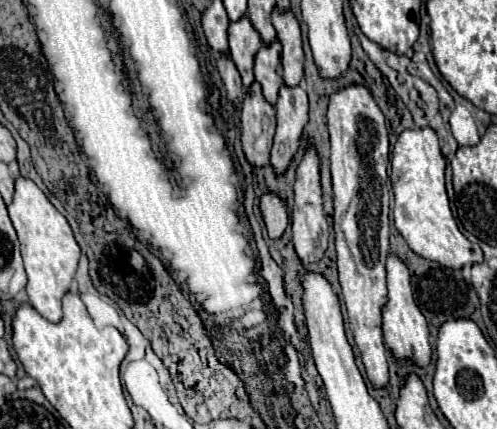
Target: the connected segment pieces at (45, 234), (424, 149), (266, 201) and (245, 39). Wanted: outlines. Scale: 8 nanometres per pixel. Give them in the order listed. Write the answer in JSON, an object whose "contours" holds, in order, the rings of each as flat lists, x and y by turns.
{"contours":[[[21,174,15,176,15,194,7,208,21,242,21,256,29,278,27,296,43,318,57,322,61,320,61,298,69,290,79,262,79,244,73,236,73,230,67,218,45,196,45,192,31,178]],[[433,128,403,130,391,152,391,186,395,194,395,228,407,240,409,248,427,260,435,260,449,268,481,262,481,248,471,244,457,228,445,192,445,158]],[[265,194,261,198,261,212,267,224,267,232,271,238,279,238,283,234,283,230,287,228,287,210,285,210,285,202,277,200,275,194]],[[247,16,237,20,237,24,231,22,231,26,229,26,231,54,229,56,235,62,241,78,243,78,245,90,249,90,251,84,255,82,255,78,253,78,253,60,255,60,255,54,259,52,261,46,263,46,261,36,253,28,253,24,251,24,251,20]]]}

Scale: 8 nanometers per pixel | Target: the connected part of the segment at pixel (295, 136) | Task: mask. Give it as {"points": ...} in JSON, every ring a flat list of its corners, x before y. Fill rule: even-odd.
{"points":[[287,88,279,90,277,100,277,132,271,148,271,166,275,174,285,174,293,156,299,150,301,134,307,124,307,94,303,88]]}

